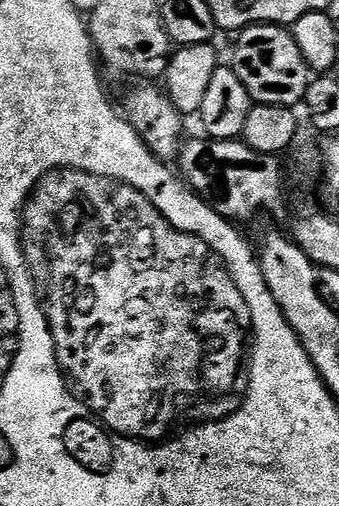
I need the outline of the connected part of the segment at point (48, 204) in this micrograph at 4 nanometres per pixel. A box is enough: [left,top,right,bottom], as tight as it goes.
[21,167,251,441]

